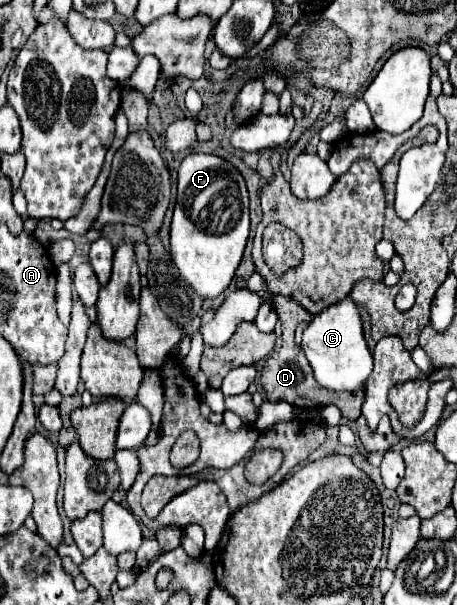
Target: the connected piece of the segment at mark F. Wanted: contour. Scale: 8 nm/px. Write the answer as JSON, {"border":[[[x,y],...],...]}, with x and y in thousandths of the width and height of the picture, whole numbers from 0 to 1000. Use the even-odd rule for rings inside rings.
{"border":[[[414,255],[392,274],[392,317],[374,367],[374,423],[396,456],[444,493],[488,486],[545,393],[545,327],[514,274],[466,255]]]}

